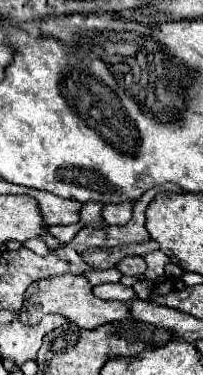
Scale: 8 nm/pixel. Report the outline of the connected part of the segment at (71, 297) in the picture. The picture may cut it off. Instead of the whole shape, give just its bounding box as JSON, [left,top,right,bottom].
[20,275,130,329]

